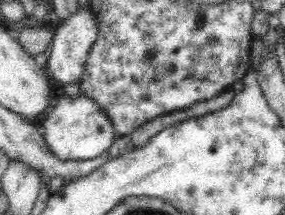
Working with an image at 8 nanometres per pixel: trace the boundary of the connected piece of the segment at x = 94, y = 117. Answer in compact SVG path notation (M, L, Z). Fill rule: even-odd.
M65 94L55 98L41 130L46 149L62 162L92 160L106 152L118 137L112 130L112 123L104 110L83 94L76 98L70 98Z

